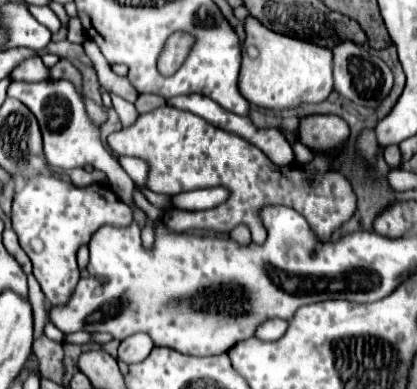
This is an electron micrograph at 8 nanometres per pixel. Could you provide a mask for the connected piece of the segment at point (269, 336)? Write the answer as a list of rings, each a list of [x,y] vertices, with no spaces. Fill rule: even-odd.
[[[272,318],[272,320],[266,320],[258,326],[258,330],[254,332],[256,338],[264,340],[264,342],[270,342],[270,340],[276,340],[280,338],[284,332],[286,332],[286,326],[288,322],[282,320],[282,318]]]

